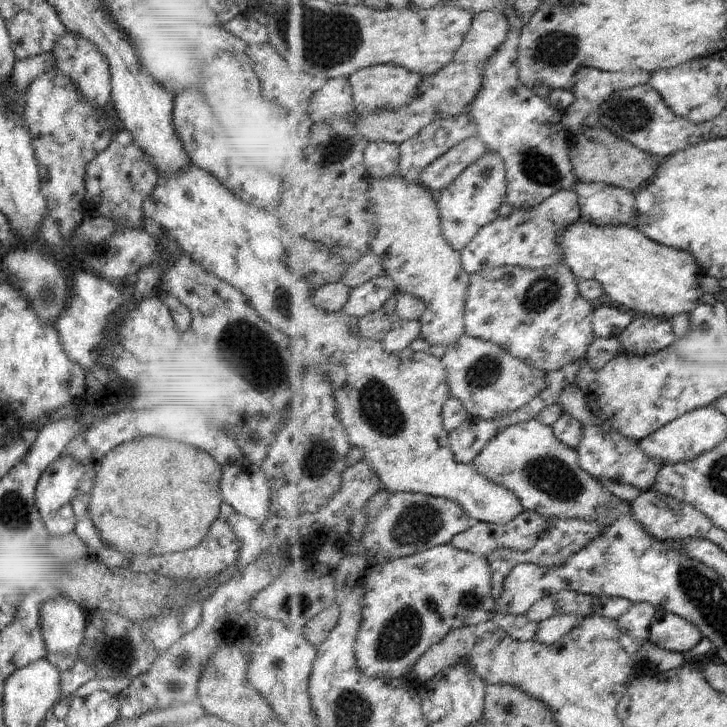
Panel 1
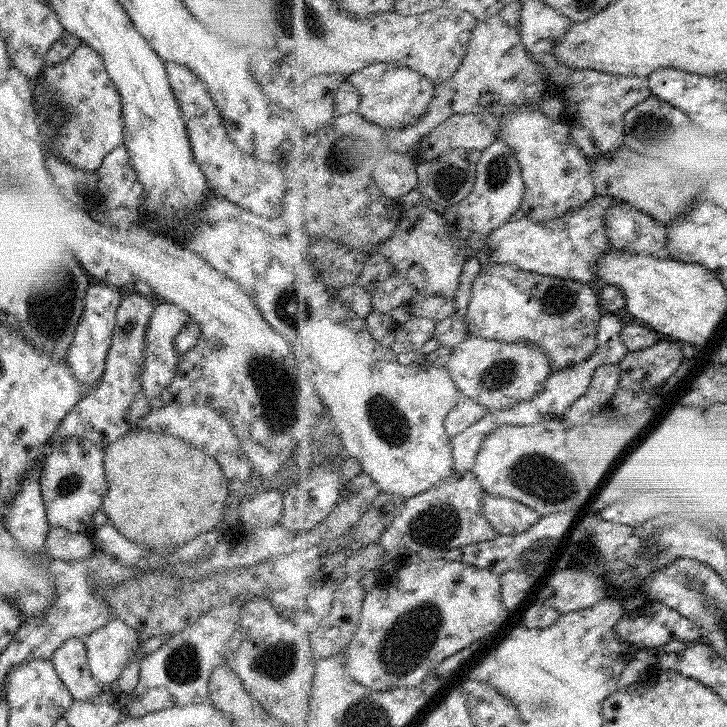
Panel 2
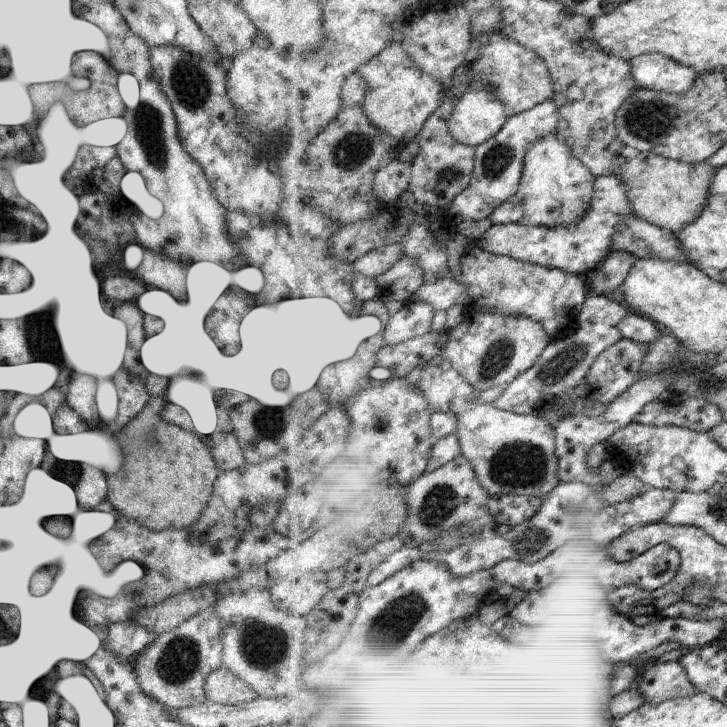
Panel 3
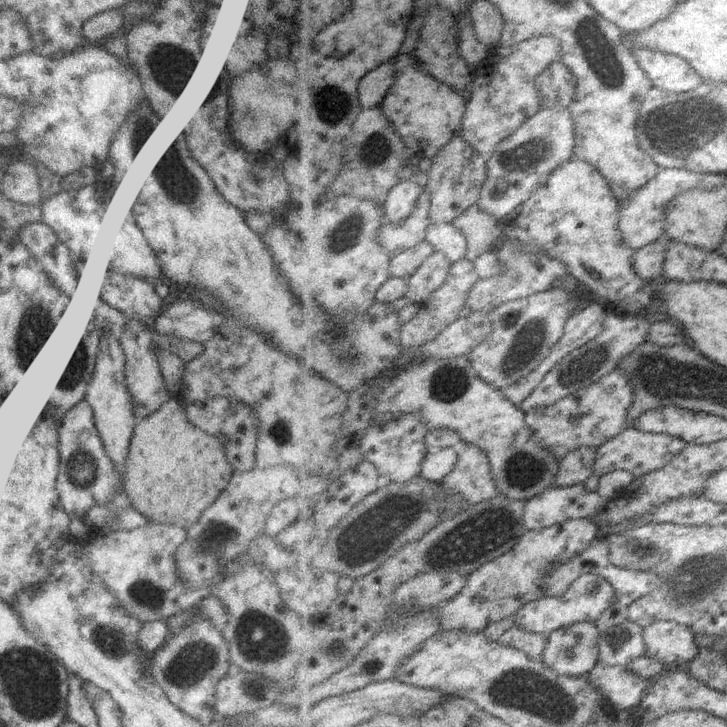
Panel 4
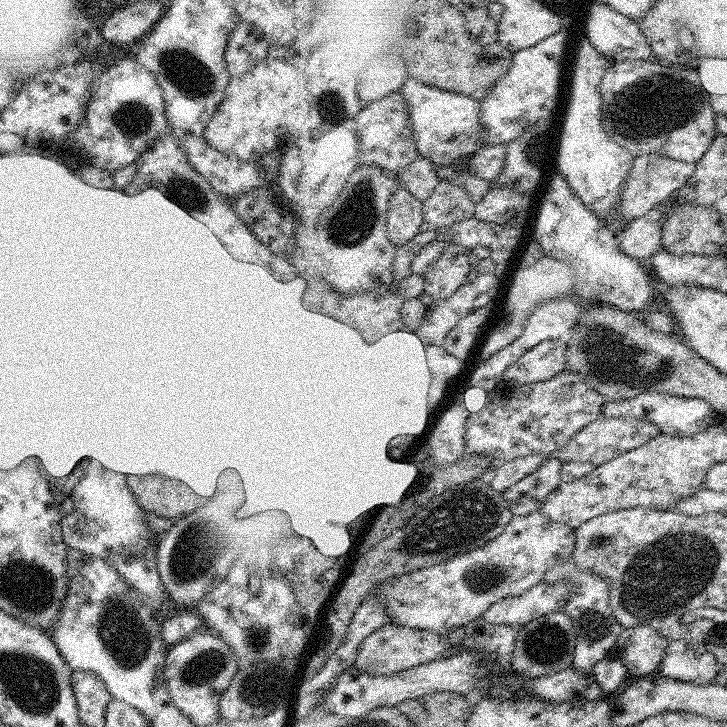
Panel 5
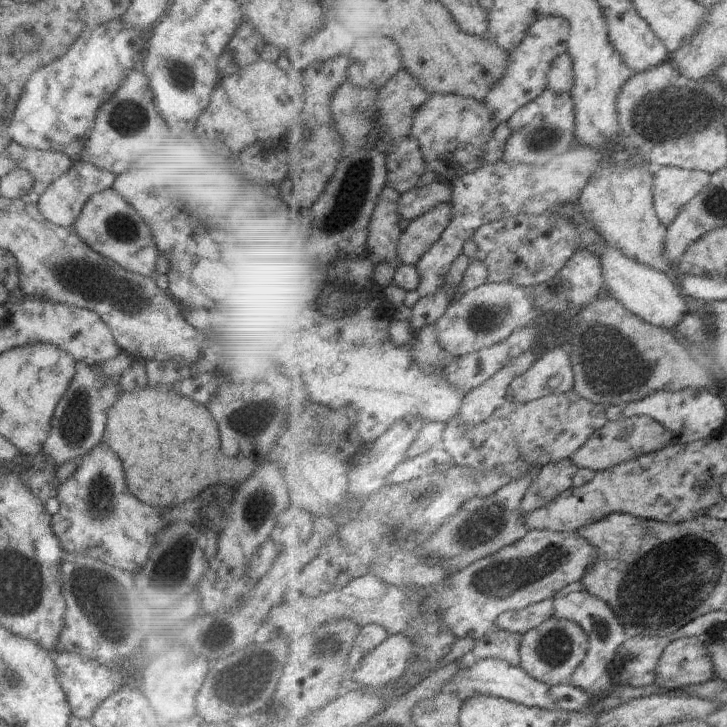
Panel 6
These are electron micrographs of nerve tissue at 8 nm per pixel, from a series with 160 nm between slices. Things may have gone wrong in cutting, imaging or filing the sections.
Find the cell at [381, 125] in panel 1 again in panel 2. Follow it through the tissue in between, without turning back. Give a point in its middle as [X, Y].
[500, 76]

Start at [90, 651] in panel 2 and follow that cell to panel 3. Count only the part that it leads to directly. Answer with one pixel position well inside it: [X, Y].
[126, 640]

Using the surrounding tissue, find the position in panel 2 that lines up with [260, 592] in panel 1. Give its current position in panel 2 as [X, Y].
[265, 597]

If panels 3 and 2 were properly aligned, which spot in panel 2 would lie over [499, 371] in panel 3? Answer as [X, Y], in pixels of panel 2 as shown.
[508, 379]

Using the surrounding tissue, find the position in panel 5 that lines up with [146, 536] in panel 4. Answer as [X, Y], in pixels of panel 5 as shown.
[144, 535]

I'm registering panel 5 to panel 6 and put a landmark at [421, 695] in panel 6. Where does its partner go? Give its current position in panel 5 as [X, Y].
[408, 690]

